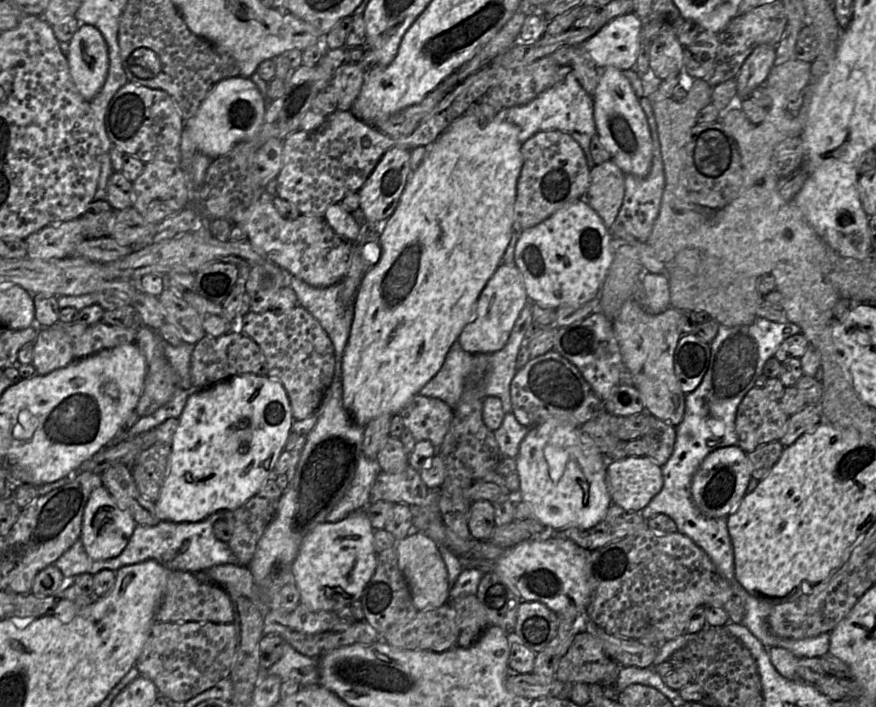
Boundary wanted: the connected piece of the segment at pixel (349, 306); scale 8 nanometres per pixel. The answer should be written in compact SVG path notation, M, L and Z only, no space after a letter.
M289 275L289 286L296 294L299 306L306 309L321 325L329 336L335 353L335 369L333 380L341 379L342 375L342 357L345 346L347 344L351 323L353 320L353 301L342 301L341 290L343 287L343 279L333 285L324 288L310 286L302 280Z

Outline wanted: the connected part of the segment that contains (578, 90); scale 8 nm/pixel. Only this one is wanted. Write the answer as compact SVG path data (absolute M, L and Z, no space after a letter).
M572 72L568 73L561 83L543 91L530 102L501 111L505 111L505 119L518 128L518 137L521 143L538 132L559 130L569 134L579 143L585 153L590 170L596 166L590 153L591 139L597 133L593 99L580 85Z

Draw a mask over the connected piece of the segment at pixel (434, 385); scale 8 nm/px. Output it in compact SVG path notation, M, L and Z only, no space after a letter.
M528 302L515 322L506 345L494 353L469 353L456 340L449 349L441 369L421 389L422 392L419 392L419 394L440 399L451 408L455 408L466 385L476 377L480 380L480 387L484 393L484 397L495 396L500 398L505 414L512 412L510 386L517 372L516 359L519 349L524 342L526 331L532 322L532 303Z

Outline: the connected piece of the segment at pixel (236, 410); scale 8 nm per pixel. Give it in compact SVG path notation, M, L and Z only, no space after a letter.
M243 373L188 395L174 433L168 472L155 508L161 521L199 522L211 514L238 508L252 498L272 475L291 432L293 416L283 385L268 376Z

